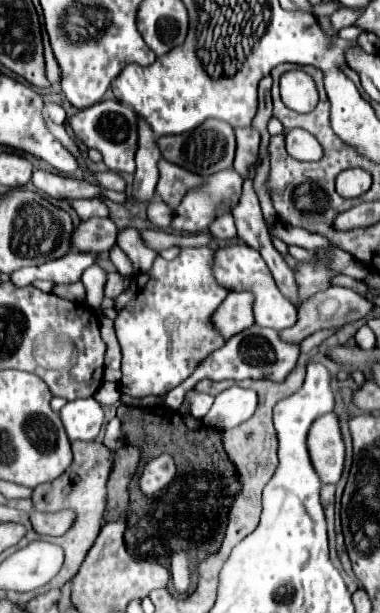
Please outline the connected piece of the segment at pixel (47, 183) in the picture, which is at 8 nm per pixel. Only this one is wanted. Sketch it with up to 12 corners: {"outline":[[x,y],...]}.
{"outline":[[35,170],[31,182],[57,200],[101,198],[87,180]]}

